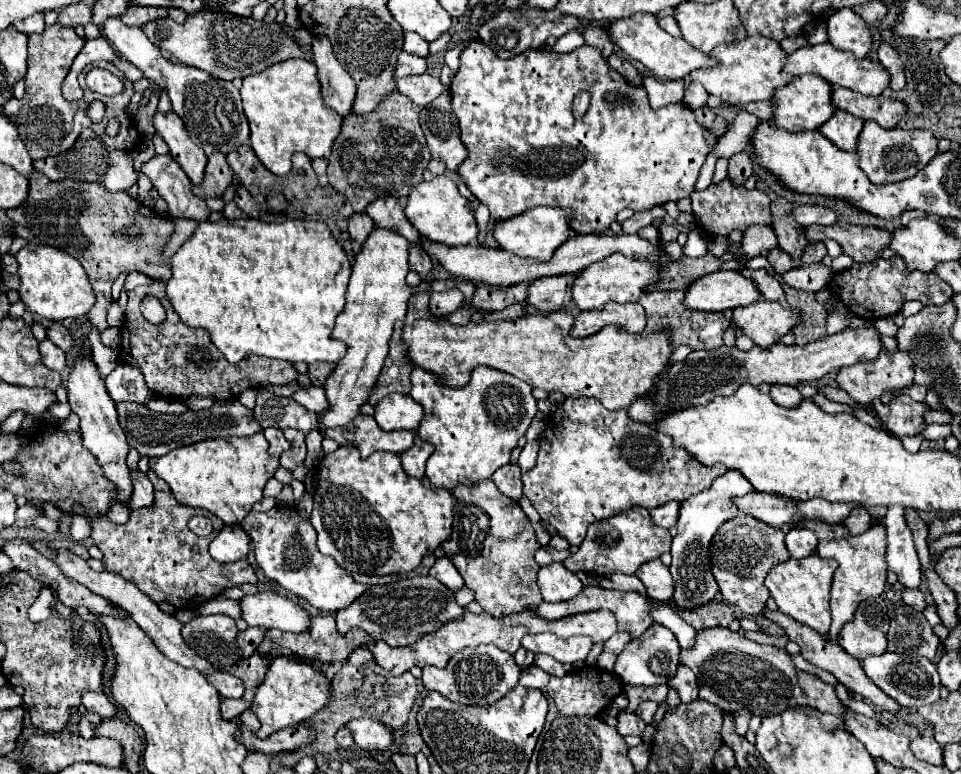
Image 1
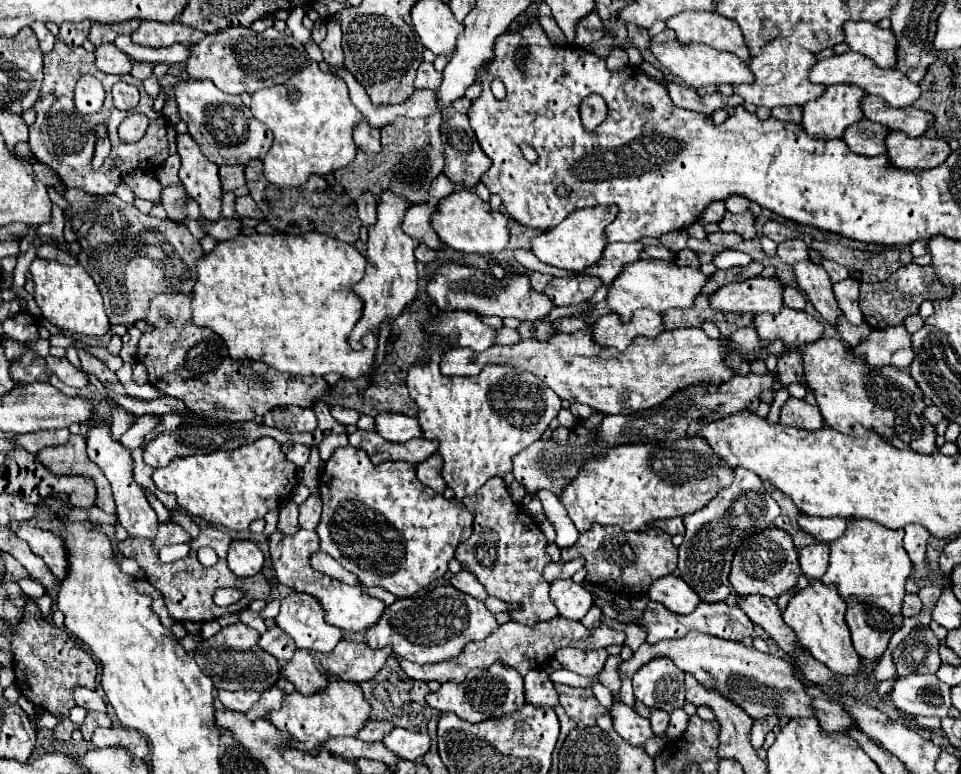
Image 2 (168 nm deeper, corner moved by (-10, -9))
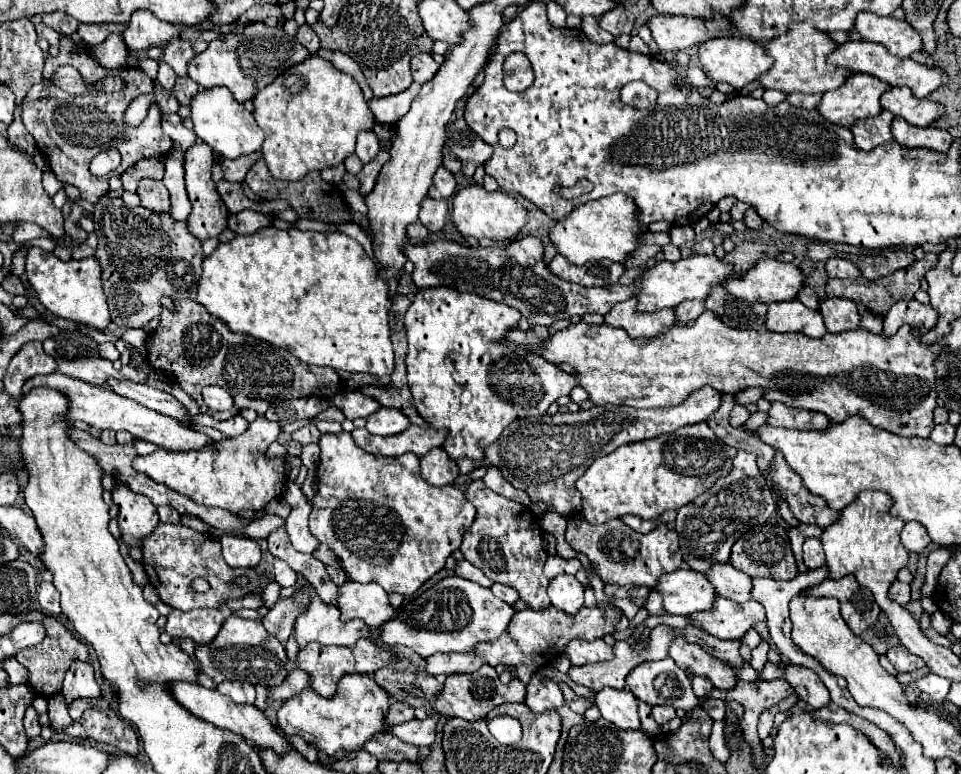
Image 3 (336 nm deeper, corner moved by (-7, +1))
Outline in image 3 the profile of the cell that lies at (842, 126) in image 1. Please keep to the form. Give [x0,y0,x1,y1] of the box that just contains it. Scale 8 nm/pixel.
[851,111,893,151]

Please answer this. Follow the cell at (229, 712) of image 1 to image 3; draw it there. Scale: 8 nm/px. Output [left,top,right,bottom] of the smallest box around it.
[268,669,311,701]

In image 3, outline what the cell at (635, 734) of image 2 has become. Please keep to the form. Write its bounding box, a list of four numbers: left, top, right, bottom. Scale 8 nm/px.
[595,689,639,729]

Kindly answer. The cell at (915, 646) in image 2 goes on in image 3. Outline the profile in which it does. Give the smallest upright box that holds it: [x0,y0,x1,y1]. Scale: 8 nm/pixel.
[887,645,925,673]

